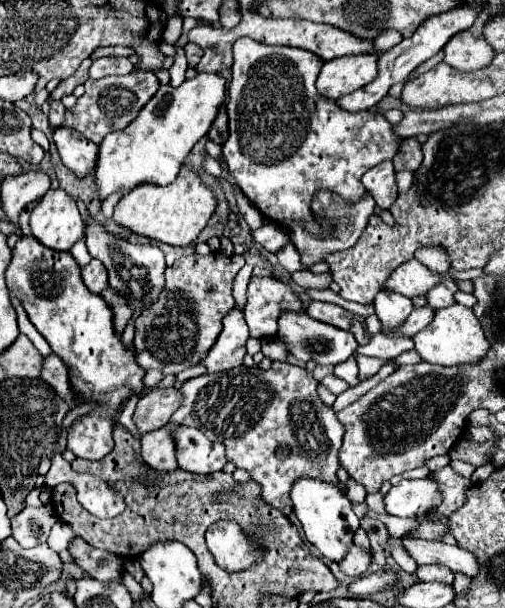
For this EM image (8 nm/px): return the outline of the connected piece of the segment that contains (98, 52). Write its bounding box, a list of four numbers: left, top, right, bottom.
[91,47,131,61]

